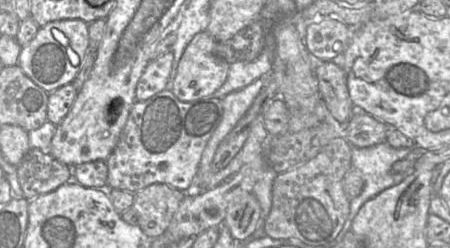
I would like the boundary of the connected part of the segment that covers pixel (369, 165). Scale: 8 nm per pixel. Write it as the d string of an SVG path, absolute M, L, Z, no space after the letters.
M386 142L379 143L370 147L351 148L352 167L358 169L364 177L364 187L361 193L350 200L350 212L348 219L353 219L361 206L382 191L398 184L395 183L395 174L392 166L395 162L402 160L410 153L411 148L393 148Z

